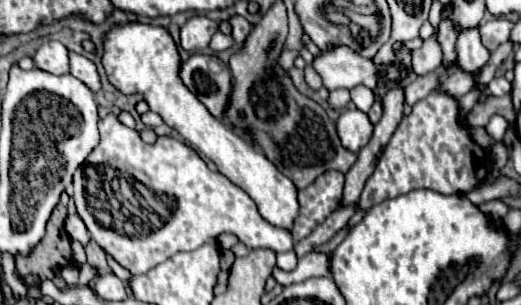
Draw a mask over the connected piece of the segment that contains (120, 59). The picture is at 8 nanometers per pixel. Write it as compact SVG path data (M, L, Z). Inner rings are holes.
M131 23L111 29L105 37L103 67L109 81L125 95L141 93L149 109L163 117L169 127L175 127L191 147L207 155L217 169L237 187L241 187L257 205L261 217L275 227L293 231L293 223L299 215L297 187L283 175L259 149L251 147L241 135L237 135L227 123L217 121L203 103L181 83L179 79L179 53L163 27Z

